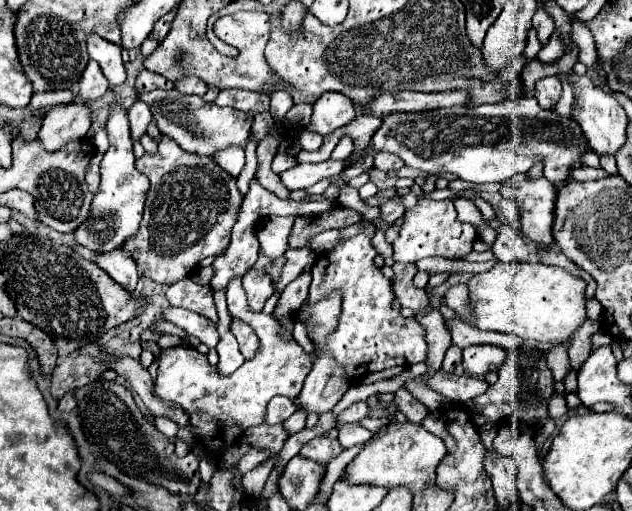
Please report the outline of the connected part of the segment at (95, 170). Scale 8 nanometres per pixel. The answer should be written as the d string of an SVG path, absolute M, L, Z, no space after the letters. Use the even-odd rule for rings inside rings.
M97 152L97 154L91 158L89 166L87 166L87 176L85 176L85 180L87 180L87 186L89 186L91 192L97 192L97 184L99 184L99 162L101 162L101 158L103 158L103 154Z

